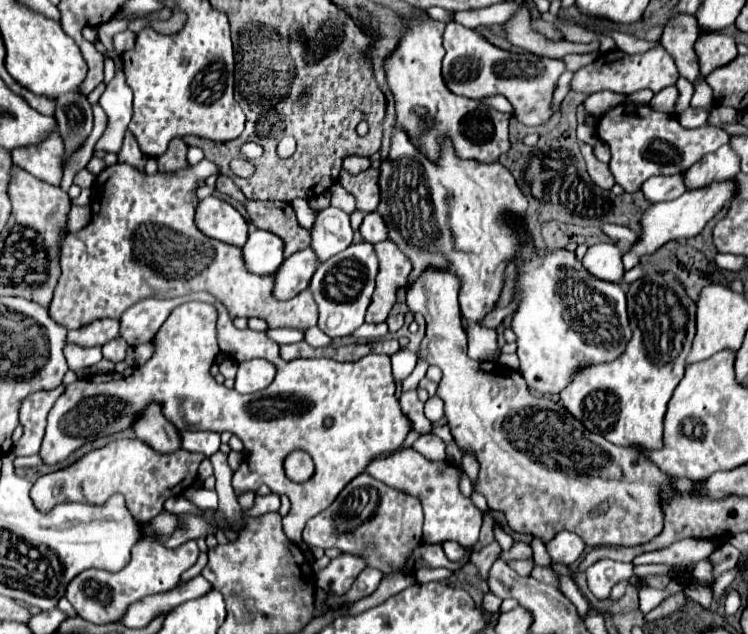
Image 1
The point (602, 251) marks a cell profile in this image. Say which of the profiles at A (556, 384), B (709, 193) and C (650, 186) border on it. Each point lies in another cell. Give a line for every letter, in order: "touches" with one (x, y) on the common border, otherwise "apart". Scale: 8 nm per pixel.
A: touches (597, 277)
B: touches (622, 262)
C: apart

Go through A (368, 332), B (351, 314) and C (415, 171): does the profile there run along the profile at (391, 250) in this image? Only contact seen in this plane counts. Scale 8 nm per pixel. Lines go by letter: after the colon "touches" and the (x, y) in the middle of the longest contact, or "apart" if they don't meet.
A: touches (374, 322)
B: touches (375, 282)
C: touches (404, 255)

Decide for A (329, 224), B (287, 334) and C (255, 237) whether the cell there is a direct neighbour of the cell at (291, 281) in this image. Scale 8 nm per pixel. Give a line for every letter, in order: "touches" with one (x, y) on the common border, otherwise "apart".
A: touches (315, 254)
B: apart
C: touches (280, 266)

